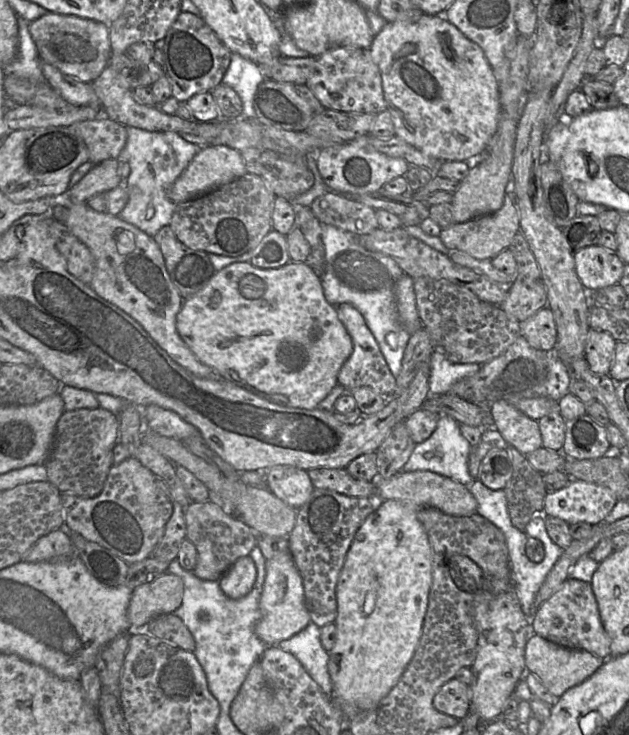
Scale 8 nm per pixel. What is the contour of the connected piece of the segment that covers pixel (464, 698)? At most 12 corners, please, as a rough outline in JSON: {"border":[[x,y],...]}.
{"border":[[453,677],[433,705],[463,719],[471,705],[470,685]]}

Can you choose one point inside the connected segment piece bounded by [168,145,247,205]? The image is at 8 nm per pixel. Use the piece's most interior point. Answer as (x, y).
(213, 166)

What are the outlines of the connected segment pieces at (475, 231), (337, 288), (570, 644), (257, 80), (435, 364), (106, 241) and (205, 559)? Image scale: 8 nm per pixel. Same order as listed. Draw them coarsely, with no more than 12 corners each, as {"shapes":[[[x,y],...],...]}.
{"shapes":[[[514,179],[502,207],[443,229],[451,250],[492,259],[520,229]],[[321,230],[326,300],[360,311],[396,378],[412,335],[393,258]],[[566,579],[532,615],[531,634],[611,657],[588,582]],[[232,53],[222,83],[241,98],[242,119],[256,119],[262,67]],[[440,350],[429,360],[430,395],[449,393],[479,363],[454,363]],[[72,204],[89,286],[181,367],[217,377],[181,339],[183,298],[154,238]],[[213,500],[185,508],[192,573],[219,581],[258,535]]]}

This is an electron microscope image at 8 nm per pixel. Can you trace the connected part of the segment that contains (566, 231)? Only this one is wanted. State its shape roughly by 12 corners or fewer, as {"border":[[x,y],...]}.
{"border":[[576,215],[562,228],[574,252],[597,245],[597,216]]}

